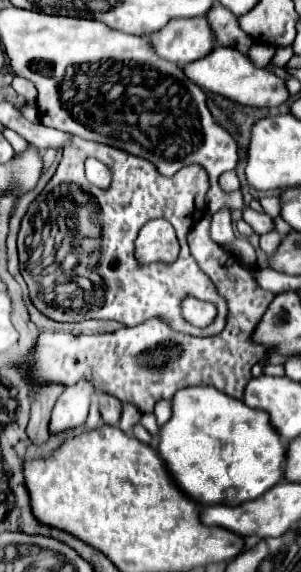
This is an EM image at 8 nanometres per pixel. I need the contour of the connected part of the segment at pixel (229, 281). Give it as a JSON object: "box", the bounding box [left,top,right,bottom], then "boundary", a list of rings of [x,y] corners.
{"box":[16,214,276,414],"boundary":[[[206,214],[194,224],[188,234],[188,244],[198,266],[212,278],[230,304],[228,322],[222,334],[190,336],[186,332],[176,332],[160,318],[110,334],[72,336],[44,330],[38,334],[32,352],[16,362],[16,366],[24,370],[30,388],[36,384],[72,386],[80,380],[88,380],[96,392],[108,392],[120,402],[136,406],[140,414],[154,412],[158,400],[172,400],[180,388],[188,386],[214,386],[228,396],[242,398],[246,384],[252,380],[250,368],[268,352],[268,348],[256,344],[252,336],[276,294],[258,286],[256,268],[246,268],[232,252],[226,252],[211,239],[210,220],[212,214]]]}

